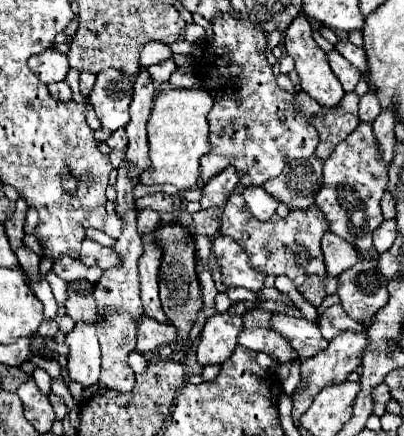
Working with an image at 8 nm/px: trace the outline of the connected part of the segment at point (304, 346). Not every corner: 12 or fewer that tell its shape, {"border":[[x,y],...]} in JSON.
{"border":[[274,313],[270,327],[292,343],[300,361],[328,345],[318,325]]}

